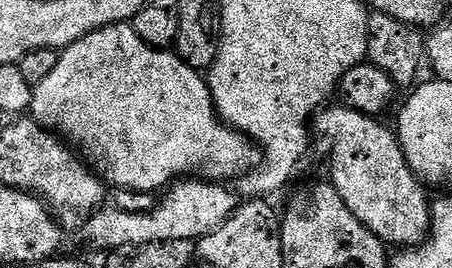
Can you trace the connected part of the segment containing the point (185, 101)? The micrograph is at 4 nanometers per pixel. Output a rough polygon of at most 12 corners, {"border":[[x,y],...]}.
{"border":[[125,22],[62,51],[29,114],[104,183],[238,180],[259,147]]}

